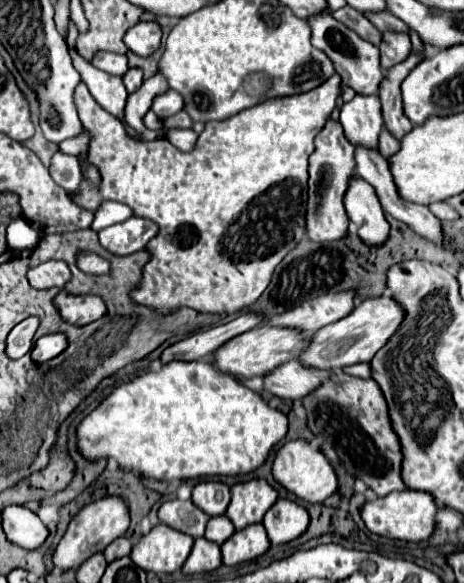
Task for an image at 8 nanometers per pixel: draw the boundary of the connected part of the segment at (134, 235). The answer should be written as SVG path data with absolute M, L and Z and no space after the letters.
M129 218L121 224L103 228L97 232L99 244L117 256L127 256L139 250L145 250L151 238L155 238L159 226L145 218Z

